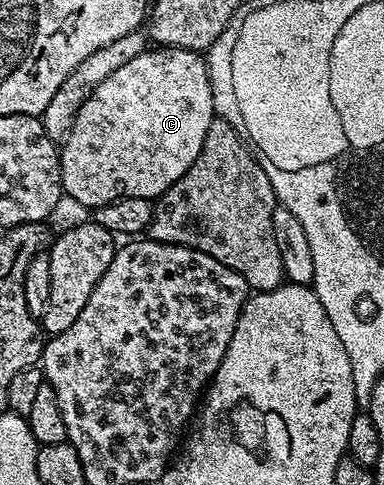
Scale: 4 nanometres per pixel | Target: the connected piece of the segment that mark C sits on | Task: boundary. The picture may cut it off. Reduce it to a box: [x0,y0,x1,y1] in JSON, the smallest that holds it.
[59,46,216,210]

